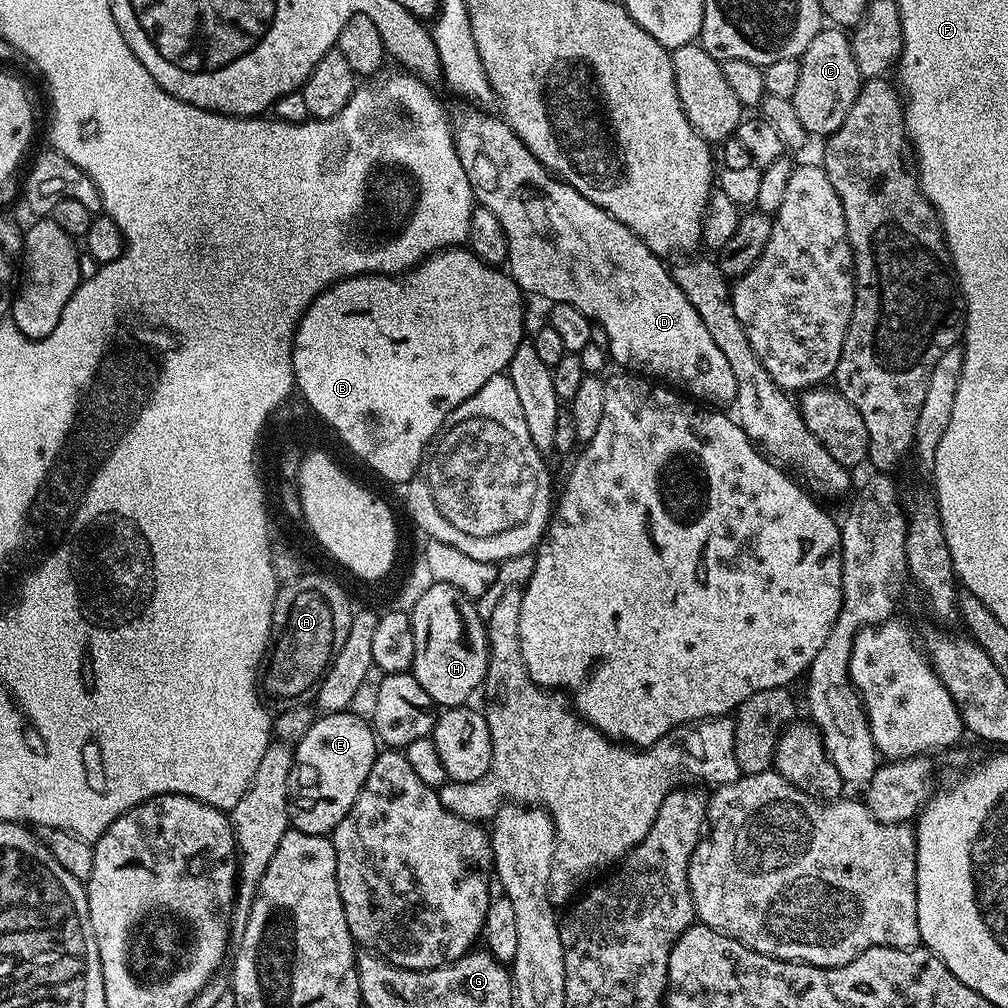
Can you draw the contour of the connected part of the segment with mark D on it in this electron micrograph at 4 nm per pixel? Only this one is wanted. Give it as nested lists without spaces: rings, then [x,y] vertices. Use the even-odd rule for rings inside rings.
[[[460,102],[456,109],[451,109],[452,141],[458,150],[462,170],[466,170],[466,178],[470,178],[475,203],[479,207],[490,210],[490,214],[494,214],[494,218],[498,218],[498,222],[502,222],[502,230],[506,230],[506,242],[508,243],[506,268],[516,285],[525,293],[531,294],[533,292],[536,296],[545,296],[548,302],[552,304],[569,304],[578,310],[582,310],[582,314],[586,314],[589,320],[598,325],[599,331],[600,328],[604,331],[605,338],[603,337],[603,339],[606,341],[606,351],[613,365],[621,364],[624,367],[621,369],[627,370],[629,373],[643,374],[645,377],[655,378],[668,386],[679,386],[685,393],[691,394],[697,401],[703,402],[705,405],[731,405],[736,398],[736,379],[730,370],[730,362],[726,362],[722,350],[718,350],[714,338],[710,338],[710,330],[706,330],[706,322],[702,322],[702,318],[698,318],[698,310],[694,310],[694,306],[690,306],[686,294],[672,279],[671,271],[660,265],[663,264],[661,257],[655,256],[643,244],[640,237],[635,236],[625,224],[615,220],[606,210],[594,206],[594,202],[590,202],[590,198],[582,198],[582,194],[578,194],[578,190],[574,190],[574,186],[570,186],[549,172],[547,168],[544,168],[542,162],[538,162],[538,158],[534,158],[534,154],[530,154],[530,150],[522,142],[522,138],[518,138],[518,134],[508,125],[507,120],[499,115],[496,115],[497,117],[491,116],[490,113],[483,112],[480,108],[483,107],[472,102]]]

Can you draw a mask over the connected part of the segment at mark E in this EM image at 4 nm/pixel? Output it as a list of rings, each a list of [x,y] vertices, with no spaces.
[[[349,710],[329,712],[321,715],[306,730],[302,739],[294,745],[296,765],[292,768],[288,783],[288,819],[291,827],[298,832],[328,836],[346,818],[350,806],[354,806],[354,798],[358,798],[358,790],[366,782],[366,774],[370,774],[370,766],[374,766],[378,755],[378,741],[371,723],[358,718]]]

